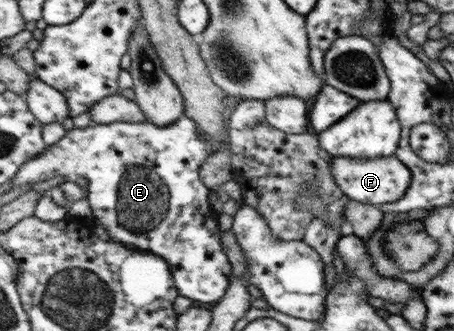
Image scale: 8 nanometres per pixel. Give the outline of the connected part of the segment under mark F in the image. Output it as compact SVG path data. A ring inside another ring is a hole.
M395 155L391 157L377 157L375 159L355 159L353 157L332 157L330 168L337 185L351 201L361 204L379 206L393 203L401 199L411 181L411 171L397 159Z

